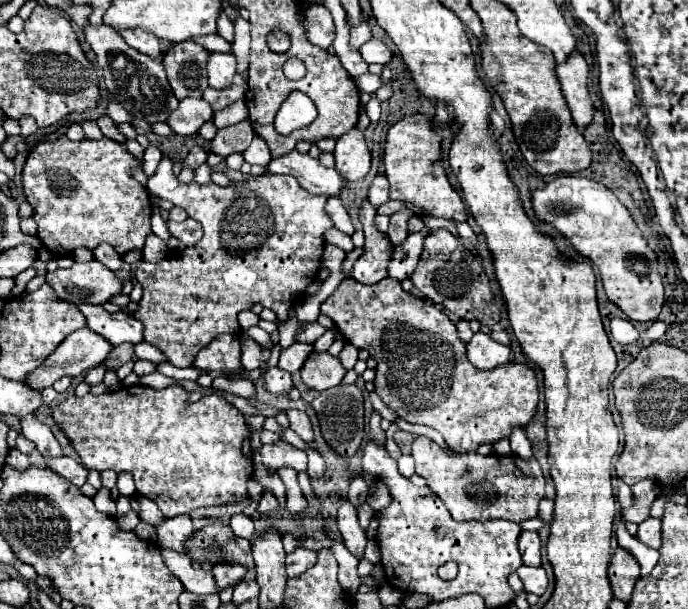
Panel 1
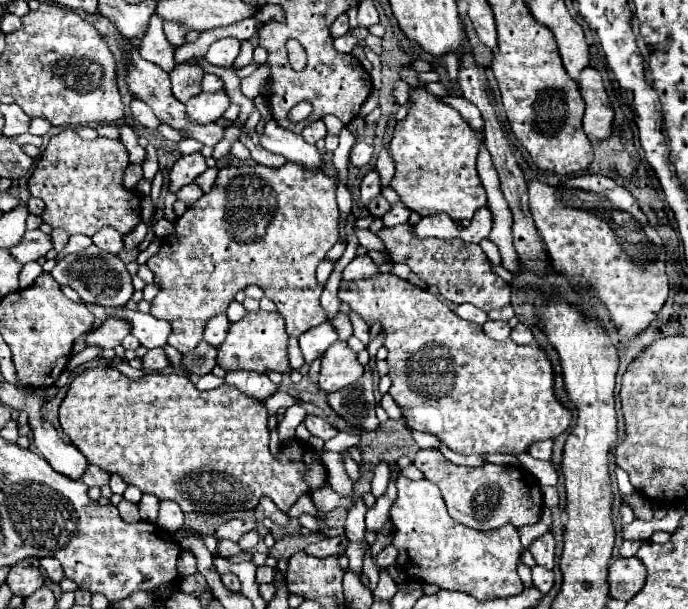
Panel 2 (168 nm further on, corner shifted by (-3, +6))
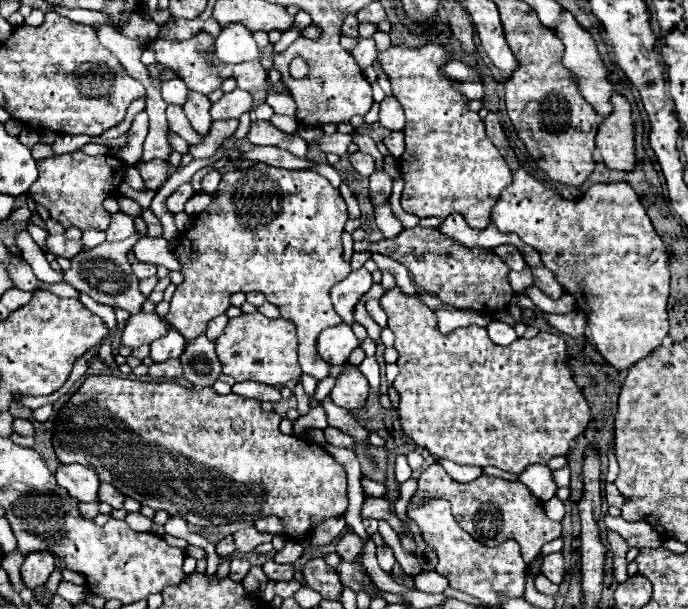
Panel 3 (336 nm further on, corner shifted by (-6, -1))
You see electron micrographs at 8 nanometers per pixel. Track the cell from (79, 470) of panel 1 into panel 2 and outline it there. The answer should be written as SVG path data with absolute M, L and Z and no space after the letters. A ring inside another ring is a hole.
M87 465L81 481L87 485L87 487L103 487L109 483L109 473L105 473L103 469L97 469L95 465Z

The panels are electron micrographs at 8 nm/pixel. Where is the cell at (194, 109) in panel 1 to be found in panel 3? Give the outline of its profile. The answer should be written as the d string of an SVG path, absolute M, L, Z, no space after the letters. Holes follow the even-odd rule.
M232 90L228 94L224 94L216 104L212 104L212 118L240 118L244 112L248 112L252 108L252 94L246 90Z

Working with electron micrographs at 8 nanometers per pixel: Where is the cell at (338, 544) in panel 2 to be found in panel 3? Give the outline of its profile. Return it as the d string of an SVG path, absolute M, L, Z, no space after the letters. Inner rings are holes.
M348 530L340 538L340 542L338 542L338 556L342 560L346 560L346 562L354 562L360 552L362 552L362 540L360 540L360 536L356 532Z

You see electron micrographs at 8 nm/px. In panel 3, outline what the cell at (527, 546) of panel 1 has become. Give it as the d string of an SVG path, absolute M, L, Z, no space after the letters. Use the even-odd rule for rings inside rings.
M548 554L548 556L544 556L542 574L544 574L550 582L560 584L560 582L564 580L564 556L562 556L562 554Z

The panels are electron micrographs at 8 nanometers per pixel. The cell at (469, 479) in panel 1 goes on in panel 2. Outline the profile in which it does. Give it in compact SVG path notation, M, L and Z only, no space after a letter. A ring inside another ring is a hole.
M419 449L413 459L413 465L425 473L425 479L433 481L441 489L449 515L467 527L489 531L507 523L521 527L537 523L541 519L541 487L523 467L493 463L483 463L481 467L463 467L447 461L439 449Z

